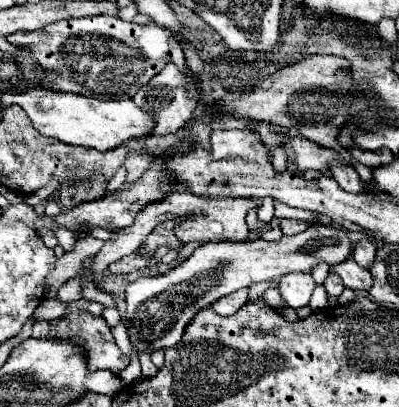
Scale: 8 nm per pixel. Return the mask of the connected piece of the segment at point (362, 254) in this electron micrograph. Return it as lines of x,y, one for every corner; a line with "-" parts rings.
365,237
365,239
361,239
361,241
355,245
355,249
353,249
353,259
355,259
361,267
369,269
369,267
373,265
373,261
375,261
375,253
377,253
375,243

